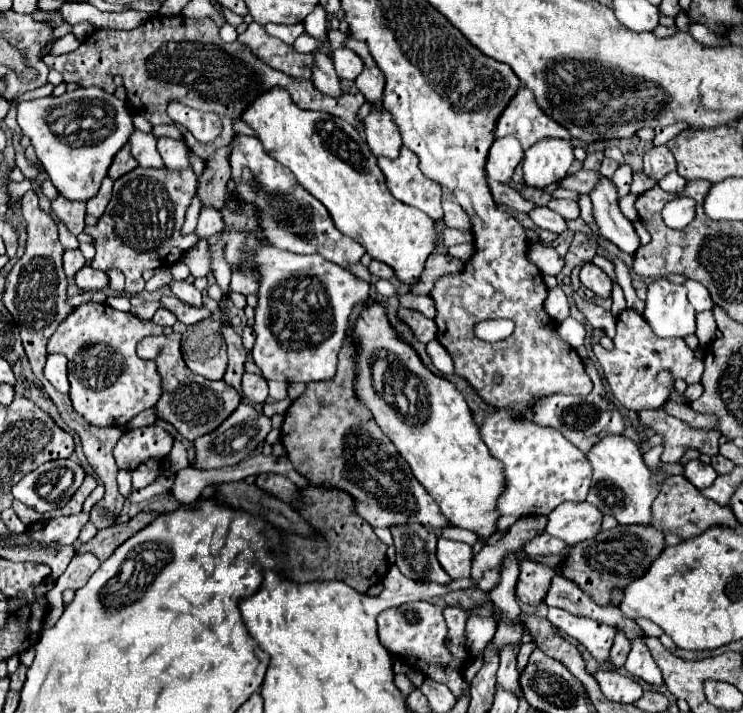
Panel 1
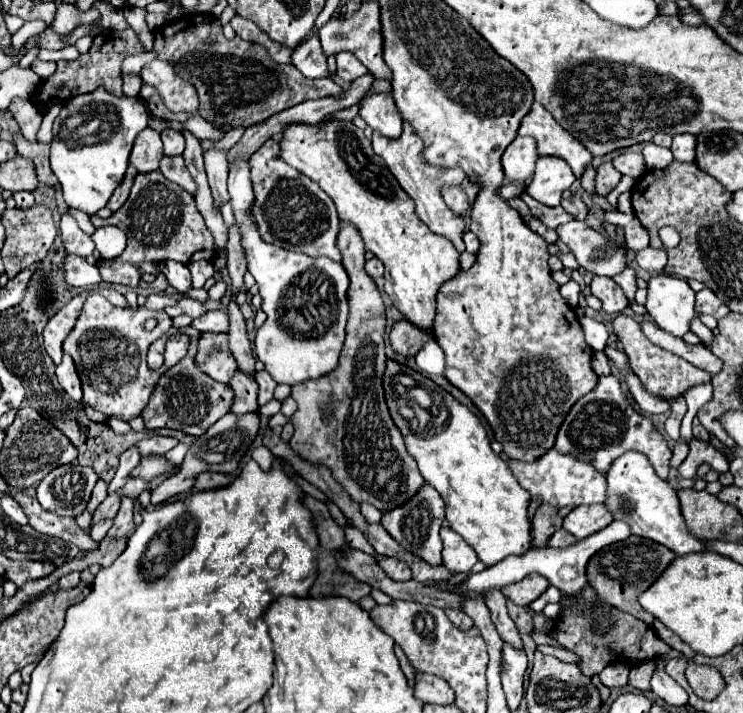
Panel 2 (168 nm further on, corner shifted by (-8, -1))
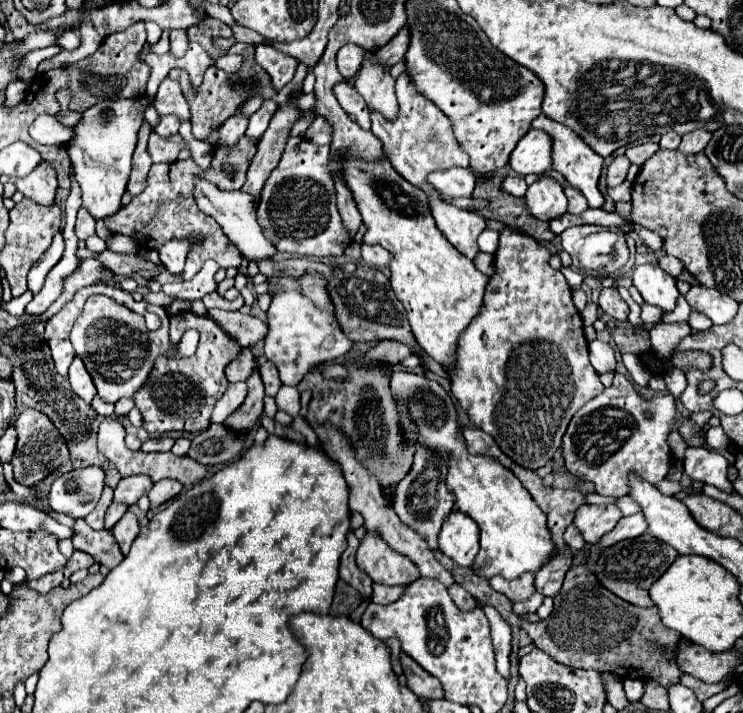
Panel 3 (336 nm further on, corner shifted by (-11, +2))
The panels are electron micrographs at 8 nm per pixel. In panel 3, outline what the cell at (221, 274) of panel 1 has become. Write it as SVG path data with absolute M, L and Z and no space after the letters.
M184 120L180 124L180 136L186 140L190 154L192 154L192 160L196 160L200 170L208 170L212 156L214 156L214 146L208 142L198 142L190 132L190 122L184 122Z

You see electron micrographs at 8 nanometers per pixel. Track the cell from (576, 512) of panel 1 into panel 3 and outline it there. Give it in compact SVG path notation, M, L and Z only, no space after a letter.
M584 504L576 510L574 526L582 532L586 542L598 542L606 532L614 528L614 524L622 518L622 512L616 504Z

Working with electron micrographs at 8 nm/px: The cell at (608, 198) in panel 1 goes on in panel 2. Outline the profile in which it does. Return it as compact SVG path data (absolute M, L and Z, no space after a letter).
M647 247L647 249L637 251L637 263L645 271L663 271L667 265L667 253Z

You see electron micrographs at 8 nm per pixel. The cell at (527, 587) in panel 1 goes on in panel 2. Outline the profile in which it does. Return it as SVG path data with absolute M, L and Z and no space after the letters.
M537 573L527 575L519 583L511 583L501 587L501 593L511 599L515 605L529 605L533 599L537 599L545 589L549 587L549 581Z

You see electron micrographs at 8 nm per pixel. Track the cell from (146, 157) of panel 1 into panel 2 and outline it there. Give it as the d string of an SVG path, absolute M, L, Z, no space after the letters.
M163 157L161 159L161 173L171 179L173 183L181 185L185 191L189 191L193 197L197 195L197 183L193 181L193 177L189 175L183 157Z

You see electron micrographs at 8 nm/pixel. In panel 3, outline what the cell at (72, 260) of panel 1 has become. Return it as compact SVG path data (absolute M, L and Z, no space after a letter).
M86 208L78 210L78 220L76 220L76 228L74 228L78 240L86 240L90 236L96 234L96 220L88 214Z

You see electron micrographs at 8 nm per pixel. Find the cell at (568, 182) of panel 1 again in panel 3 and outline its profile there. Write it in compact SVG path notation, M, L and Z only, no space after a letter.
M618 156L618 158L610 164L610 168L608 168L608 174L606 174L608 186L618 186L618 184L622 184L622 182L626 180L626 176L628 176L628 168L630 168L630 162L628 162L624 156Z

